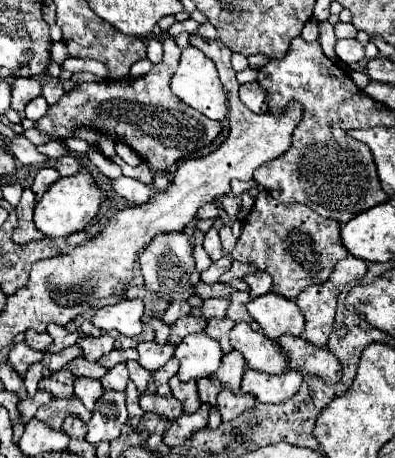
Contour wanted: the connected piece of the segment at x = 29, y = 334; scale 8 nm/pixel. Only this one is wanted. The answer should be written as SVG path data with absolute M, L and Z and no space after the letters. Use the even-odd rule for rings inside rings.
M28 329L26 331L26 339L24 339L32 349L38 349L38 351L44 351L48 345L50 345L50 341L52 341L52 337L48 335L48 333L36 333L34 329Z

